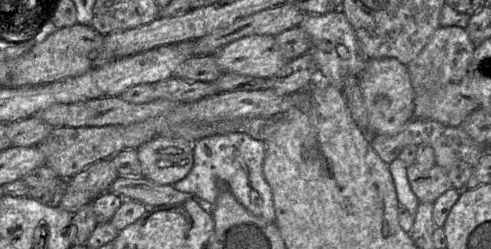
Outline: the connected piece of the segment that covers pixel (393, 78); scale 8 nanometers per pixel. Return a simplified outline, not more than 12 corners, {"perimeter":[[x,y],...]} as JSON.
{"perimeter":[[368,59],[358,79],[369,134],[394,135],[414,119],[404,64]]}

